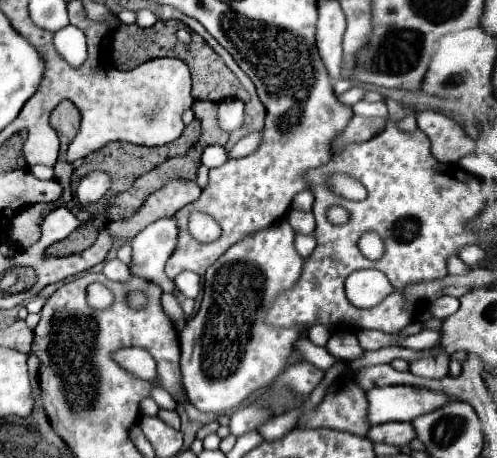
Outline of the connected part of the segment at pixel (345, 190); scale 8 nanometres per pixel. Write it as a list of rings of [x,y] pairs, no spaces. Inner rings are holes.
[[[337,175],[335,177],[335,191],[347,199],[353,199],[353,201],[359,201],[359,199],[365,199],[367,197],[367,189],[351,179],[351,177],[345,177],[345,175]]]

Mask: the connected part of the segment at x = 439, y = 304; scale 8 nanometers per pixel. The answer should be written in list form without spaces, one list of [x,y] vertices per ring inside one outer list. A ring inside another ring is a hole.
[[[444,295],[443,299],[436,299],[431,304],[431,313],[439,319],[445,319],[449,315],[453,315],[459,309],[459,299]]]

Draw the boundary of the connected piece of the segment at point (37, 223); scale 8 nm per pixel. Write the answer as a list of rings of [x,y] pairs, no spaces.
[[[61,199],[55,203],[37,203],[31,205],[27,209],[23,209],[21,213],[15,215],[15,219],[11,221],[11,231],[9,237],[13,243],[19,243],[19,247],[29,247],[33,243],[39,241],[41,237],[41,223],[47,217],[47,213],[53,211],[53,207],[61,207]]]

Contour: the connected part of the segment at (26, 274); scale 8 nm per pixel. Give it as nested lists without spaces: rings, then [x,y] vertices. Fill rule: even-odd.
[[[13,269],[13,273],[17,275],[17,283],[11,285],[7,289],[7,293],[21,293],[21,291],[27,291],[33,283],[35,283],[35,275],[31,269]]]

